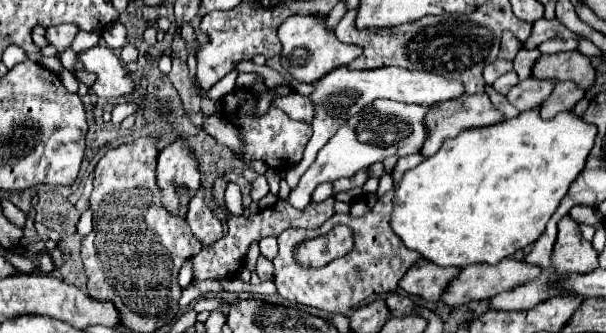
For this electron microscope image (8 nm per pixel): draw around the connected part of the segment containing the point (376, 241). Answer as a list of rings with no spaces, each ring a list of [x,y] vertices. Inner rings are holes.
[[[388,190],[374,208],[362,216],[362,218],[352,218],[350,214],[334,214],[334,218],[326,220],[320,228],[314,230],[304,230],[304,228],[290,228],[284,230],[278,236],[278,256],[272,260],[274,264],[274,284],[278,294],[296,304],[306,304],[306,306],[316,306],[328,312],[340,312],[348,314],[362,302],[366,302],[370,296],[384,294],[384,292],[394,292],[398,288],[398,282],[402,276],[414,266],[418,258],[422,258],[418,252],[412,252],[404,246],[404,242],[396,236],[396,232],[390,226],[390,216],[394,208],[394,190]],[[346,224],[354,232],[354,250],[348,252],[342,258],[332,260],[324,268],[302,268],[294,264],[292,256],[288,254],[288,242],[302,242],[306,238],[316,238],[322,236],[324,232],[330,232],[334,226]]]

